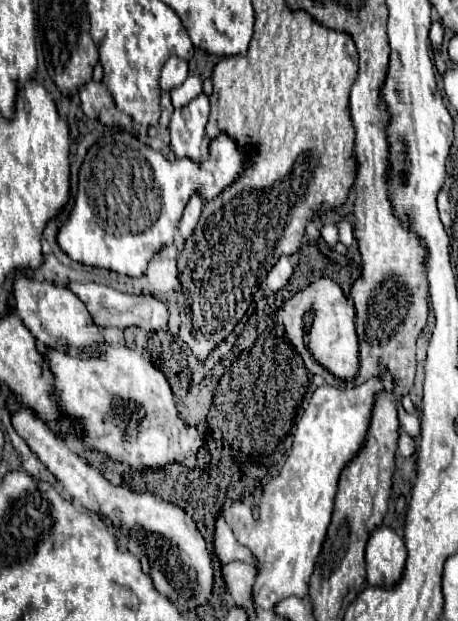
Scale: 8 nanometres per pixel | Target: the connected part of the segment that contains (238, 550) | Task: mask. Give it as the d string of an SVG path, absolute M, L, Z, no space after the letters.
M218 517L216 521L216 533L214 533L214 553L220 559L220 563L230 563L230 561L246 561L250 565L254 565L254 557L252 553L240 545L232 533L232 529L228 527L228 523Z

